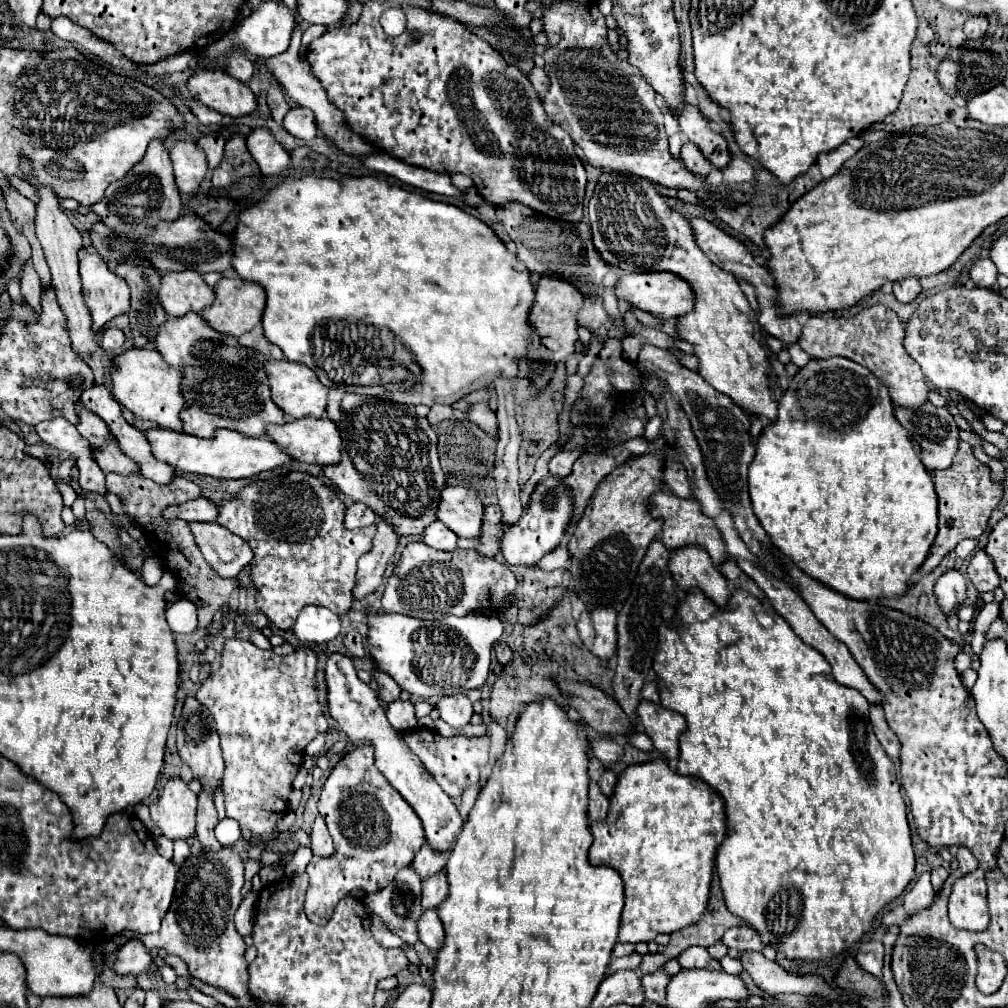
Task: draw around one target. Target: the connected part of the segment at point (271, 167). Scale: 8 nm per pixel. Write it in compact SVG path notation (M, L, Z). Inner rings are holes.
M254 127L248 133L246 143L264 175L276 175L288 167L290 155L284 151L280 141L270 133L268 127Z

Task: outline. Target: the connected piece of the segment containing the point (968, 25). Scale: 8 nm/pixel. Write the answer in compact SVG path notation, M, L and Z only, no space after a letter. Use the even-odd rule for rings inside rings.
M970 17L964 23L964 33L968 39L980 39L988 29L988 19L986 17Z

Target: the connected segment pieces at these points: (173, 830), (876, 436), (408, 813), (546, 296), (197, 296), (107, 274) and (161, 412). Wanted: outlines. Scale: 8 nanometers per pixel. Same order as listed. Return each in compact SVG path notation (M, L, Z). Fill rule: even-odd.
M180 777L166 781L160 799L150 805L152 821L164 831L164 837L188 839L194 835L198 795L188 789Z
M830 357L826 361L812 359L806 367L798 371L798 375L790 381L788 391L784 393L778 407L778 421L770 423L756 445L756 457L750 465L748 473L750 499L754 505L754 513L762 523L768 537L774 545L790 557L806 575L824 583L832 591L838 591L850 599L878 599L878 597L902 597L908 591L910 577L918 571L918 567L926 561L928 551L938 533L938 497L932 485L932 477L924 469L920 461L920 447L912 441L912 435L904 431L904 427L894 419L894 405L888 397L888 389L880 387L878 379L862 365L846 359L846 357Z
M370 745L356 747L336 763L322 785L318 811L334 839L336 853L328 859L312 857L308 863L306 873L310 883L304 911L314 925L326 925L342 897L352 891L376 893L384 889L402 867L412 863L426 837L412 807L404 805L400 793L396 793L396 789L388 785L388 779L374 767L374 753Z
M542 277L536 287L536 297L530 309L530 325L540 333L540 349L554 351L558 357L570 355L576 351L578 333L576 333L576 313L582 307L582 295L576 293L576 287L570 283L562 283L552 277Z
M192 269L164 273L158 289L158 301L168 315L182 317L188 311L200 313L204 307L212 305L214 289L210 289L202 275Z
M80 249L82 295L92 315L92 331L98 333L116 315L130 311L130 293L122 277L106 267L106 261L88 249Z
M132 347L124 353L114 355L114 373L112 373L112 395L114 399L126 407L132 415L140 419L148 419L160 427L178 431L180 411L184 409L184 397L180 395L182 373L178 369L168 367L168 363L160 357L156 349Z

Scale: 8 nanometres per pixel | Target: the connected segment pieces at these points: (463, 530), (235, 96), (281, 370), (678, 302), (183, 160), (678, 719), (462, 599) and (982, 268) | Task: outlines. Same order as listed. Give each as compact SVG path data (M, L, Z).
M446 485L440 491L440 505L436 517L458 537L480 537L482 515L484 505L472 489Z
M198 69L186 81L190 95L206 107L232 117L250 115L258 103L246 83L236 81L222 69Z
M268 359L264 363L266 375L268 375L268 385L270 385L270 393L272 393L272 401L276 407L280 407L284 411L286 417L290 419L298 419L298 417L326 417L326 397L328 397L328 387L324 387L320 383L320 379L316 377L316 373L312 369L308 369L302 363L292 363L286 359Z
M650 271L650 273L628 273L624 275L618 285L616 285L616 299L624 299L636 309L648 311L660 319L670 319L670 317L680 317L688 313L694 305L694 291L690 285L680 279L678 275L666 273L666 271Z
M178 139L170 147L170 159L176 175L176 183L182 195L194 195L204 179L208 165L206 155L196 147L192 139Z
M640 701L638 717L644 733L652 739L654 749L658 749L666 759L676 759L678 737L682 729L686 729L686 719L680 713L668 711L662 705L650 701Z
M422 541L408 543L386 583L382 609L424 621L446 615L468 615L478 609L502 609L504 595L516 591L516 577L506 563L498 563L476 551L436 551Z
M976 259L976 263L970 267L970 279L976 283L976 287L992 289L996 285L996 265L990 259Z

